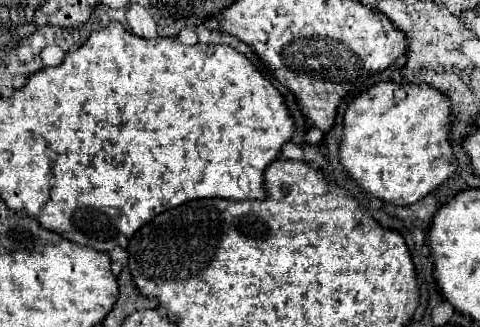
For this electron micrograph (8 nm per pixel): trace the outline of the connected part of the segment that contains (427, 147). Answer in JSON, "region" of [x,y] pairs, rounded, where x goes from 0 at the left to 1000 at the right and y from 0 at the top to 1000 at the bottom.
{"region":[[[788,251],[725,318],[717,355],[717,422],[708,434],[708,483],[729,538],[775,599],[817,624],[863,624],[892,587],[925,563],[950,520],[950,477],[938,440],[942,330],[929,287],[892,257]]]}

